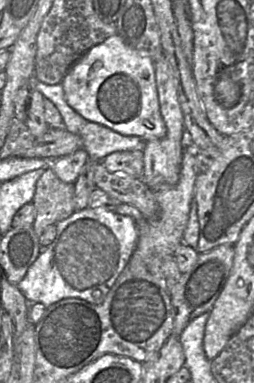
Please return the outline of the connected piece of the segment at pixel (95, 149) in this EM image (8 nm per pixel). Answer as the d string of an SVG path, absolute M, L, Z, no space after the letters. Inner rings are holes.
M38 81L36 90L57 107L65 129L81 137L82 148L88 153L89 160L101 162L107 155L116 151L144 150L144 139L120 134L77 113L67 103L61 83L48 85Z

